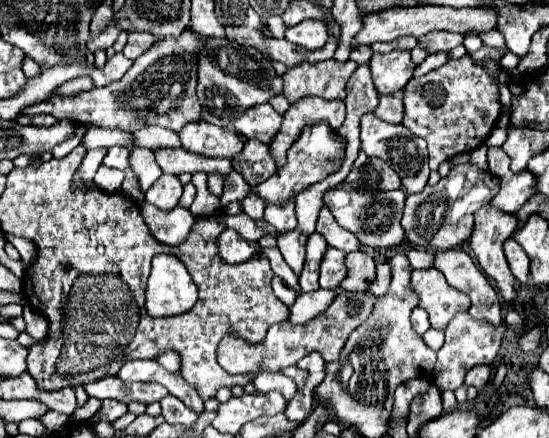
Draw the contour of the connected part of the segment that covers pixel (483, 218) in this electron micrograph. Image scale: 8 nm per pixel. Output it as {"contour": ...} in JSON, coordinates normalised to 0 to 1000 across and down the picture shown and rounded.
{"contour":[[[889,466],[867,484],[867,511],[863,511],[863,530],[856,543],[856,562],[874,598],[874,612],[900,639],[900,653],[907,658],[907,667],[922,685],[922,694],[936,694],[940,676],[944,676],[944,658],[936,653],[940,635],[933,630],[922,584],[918,584],[918,571],[914,571],[918,553],[933,539],[936,525],[940,525],[940,493],[911,484],[907,475],[893,475],[893,466]]]}

